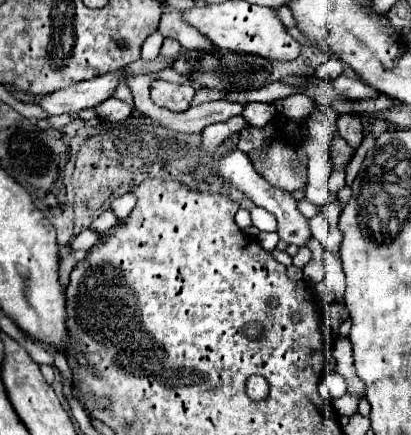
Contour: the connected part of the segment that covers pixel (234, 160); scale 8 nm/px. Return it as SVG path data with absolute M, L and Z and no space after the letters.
M234 149L232 153L220 157L218 163L216 163L216 169L218 169L218 175L220 175L226 183L230 183L234 189L242 191L250 201L254 201L256 205L264 207L266 211L270 211L270 213L276 217L276 221L278 221L278 235L280 235L282 241L294 243L294 245L306 245L306 241L308 241L308 237L310 237L308 219L298 213L296 201L292 199L292 193L280 191L280 189L272 187L268 181L260 179L260 175L254 171L252 163L248 163L248 157L246 157L242 151L238 151L238 149Z

